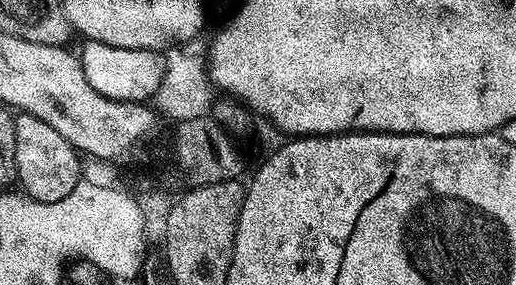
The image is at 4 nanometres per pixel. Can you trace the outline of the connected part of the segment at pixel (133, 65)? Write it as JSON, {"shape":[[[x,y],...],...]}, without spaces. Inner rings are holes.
{"shape":[[[86,40],[79,51],[80,63],[86,80],[103,96],[111,100],[146,102],[166,80],[166,59],[164,52],[153,50],[129,50],[119,46],[105,45],[104,42]]]}

